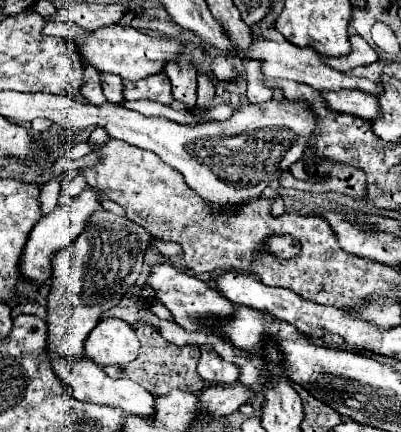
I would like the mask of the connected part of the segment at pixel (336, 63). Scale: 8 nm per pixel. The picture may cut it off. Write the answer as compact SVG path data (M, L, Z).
M358 34L352 36L350 54L346 54L342 58L324 58L324 56L320 56L320 58L322 58L322 62L326 66L330 66L330 68L334 68L338 72L348 72L348 70L352 70L356 66L364 66L364 64L370 64L370 62L378 60L374 48L364 38L360 38Z

